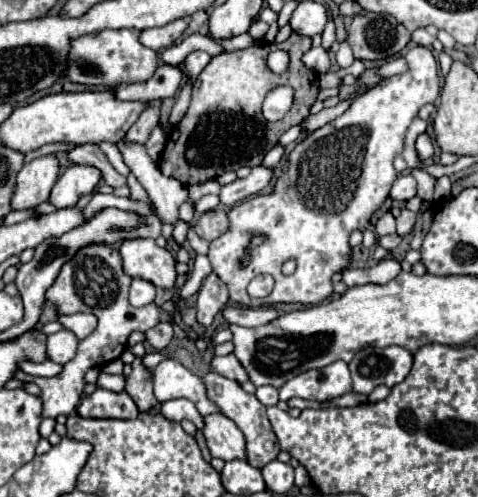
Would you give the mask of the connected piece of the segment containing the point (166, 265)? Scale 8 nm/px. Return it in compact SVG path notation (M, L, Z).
M149 238L125 240L121 244L121 256L123 256L123 270L127 268L127 274L131 278L147 280L163 290L175 288L177 262L173 254L169 254L167 248L157 246L155 240Z

